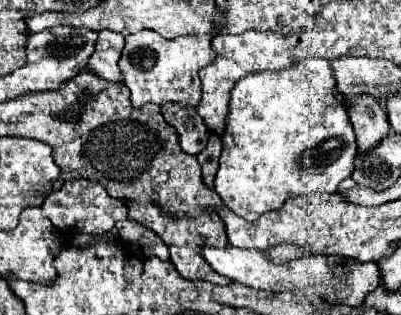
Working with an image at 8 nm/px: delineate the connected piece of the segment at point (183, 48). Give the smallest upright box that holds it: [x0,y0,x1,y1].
[119,30,215,108]

